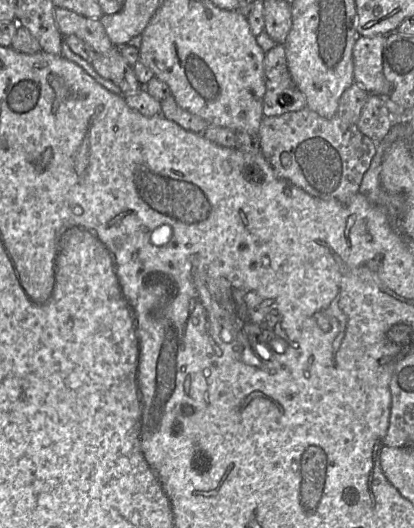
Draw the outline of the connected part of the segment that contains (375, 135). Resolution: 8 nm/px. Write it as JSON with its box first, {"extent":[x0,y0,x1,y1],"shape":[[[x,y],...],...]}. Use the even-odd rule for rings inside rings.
{"extent":[356,94,393,143],"shape":[[[369,94],[356,125],[375,143],[382,142],[393,127],[393,114],[387,106],[387,99]]]}

